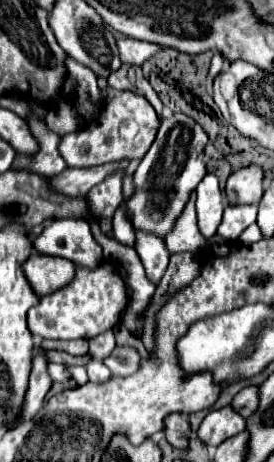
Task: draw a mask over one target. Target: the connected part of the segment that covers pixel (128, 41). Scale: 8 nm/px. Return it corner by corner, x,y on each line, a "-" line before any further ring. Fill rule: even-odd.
121,38
121,40
117,40
117,46
119,46
121,62
123,64
135,64
135,66
141,66
155,52
163,50
161,46
155,46
155,44
149,44
149,42
141,42
141,40
133,40
133,38

